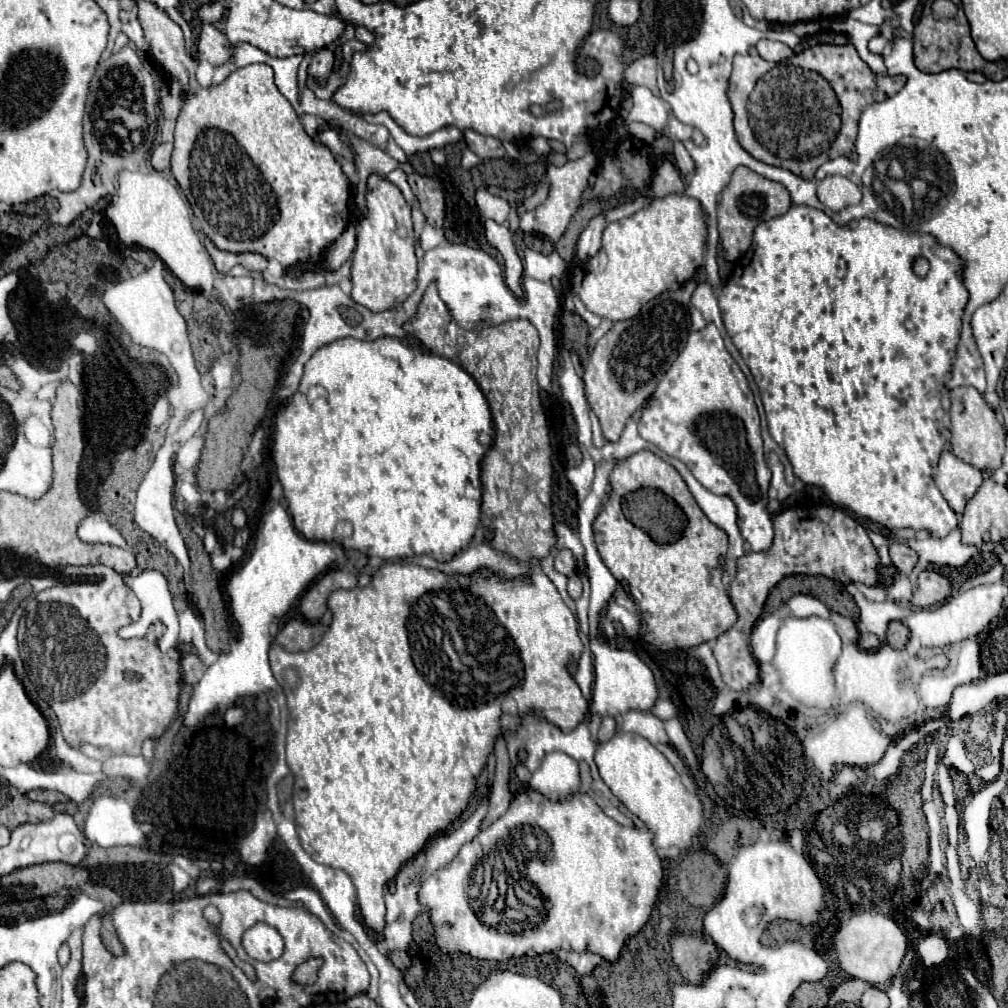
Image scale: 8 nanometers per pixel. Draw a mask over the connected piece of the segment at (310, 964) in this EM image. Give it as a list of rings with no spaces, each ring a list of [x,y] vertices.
[[[309,958],[307,962],[303,962],[295,968],[293,980],[297,984],[311,984],[315,978],[315,968],[319,968],[319,958]]]

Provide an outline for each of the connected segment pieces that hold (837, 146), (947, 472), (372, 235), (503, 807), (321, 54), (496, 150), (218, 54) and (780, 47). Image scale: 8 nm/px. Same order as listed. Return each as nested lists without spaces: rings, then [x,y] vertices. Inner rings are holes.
[[[817,44],[813,48],[803,50],[801,54],[795,56],[795,64],[801,68],[809,68],[819,72],[821,76],[825,76],[825,80],[829,80],[831,88],[835,90],[841,108],[843,108],[843,126],[841,132],[837,136],[837,140],[833,142],[833,150],[837,150],[837,154],[849,158],[849,160],[857,160],[855,154],[855,140],[857,140],[857,124],[861,118],[861,112],[871,106],[873,102],[881,102],[887,100],[891,96],[895,96],[907,82],[905,76],[889,76],[889,74],[875,74],[857,54],[853,44],[845,44],[845,46],[835,46],[835,44]]]
[[[945,450],[939,458],[939,470],[935,482],[947,504],[953,508],[953,512],[961,514],[965,504],[973,498],[973,494],[981,486],[983,472],[959,460],[957,456],[953,456],[953,452]]]
[[[381,174],[367,178],[367,214],[361,220],[357,246],[351,258],[351,298],[373,312],[403,302],[417,286],[417,256],[413,244],[413,222],[409,202],[401,190]]]
[[[499,738],[495,744],[495,756],[497,756],[497,766],[495,766],[495,778],[491,784],[491,794],[489,794],[489,812],[483,820],[483,828],[489,826],[493,820],[503,816],[509,808],[509,802],[513,798],[509,790],[509,776],[511,776],[511,762],[507,756],[505,740]]]
[[[327,48],[319,50],[313,56],[311,64],[309,64],[309,78],[313,78],[315,82],[319,82],[321,86],[325,86],[329,74],[333,70],[333,62],[335,62],[335,56],[333,56],[331,50],[327,50]]]
[[[465,130],[465,140],[467,140],[467,146],[481,158],[503,158],[505,156],[503,144],[493,136],[483,136],[475,130]]]
[[[205,22],[201,28],[197,48],[199,48],[199,58],[211,62],[213,66],[221,66],[229,60],[229,56],[233,56],[233,46],[229,44],[227,36],[209,22]]]
[[[759,40],[757,42],[757,52],[763,60],[769,60],[769,62],[779,62],[779,60],[785,60],[785,58],[793,56],[793,50],[787,44],[773,42],[773,40]]]

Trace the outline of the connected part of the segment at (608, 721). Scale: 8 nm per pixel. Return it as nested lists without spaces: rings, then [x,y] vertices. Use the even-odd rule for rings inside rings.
[[[605,716],[603,722],[601,722],[601,726],[599,726],[597,740],[599,740],[599,742],[607,742],[615,732],[617,732],[617,730],[615,730],[615,720],[613,720],[611,716]]]

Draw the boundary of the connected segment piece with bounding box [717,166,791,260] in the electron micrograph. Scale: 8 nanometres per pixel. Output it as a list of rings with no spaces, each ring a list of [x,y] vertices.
[[[745,166],[735,168],[735,172],[731,176],[731,182],[723,188],[721,202],[717,206],[719,238],[721,238],[721,244],[723,244],[725,260],[737,260],[751,246],[753,228],[759,224],[757,218],[781,216],[789,208],[791,208],[791,196],[789,196],[789,192],[783,184],[767,180],[767,178],[759,176],[757,172],[753,172],[751,168],[745,168]]]

